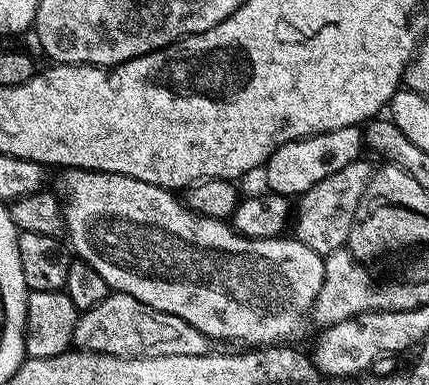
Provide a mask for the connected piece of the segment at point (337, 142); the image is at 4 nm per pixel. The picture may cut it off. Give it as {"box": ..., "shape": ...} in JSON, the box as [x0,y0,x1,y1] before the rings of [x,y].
{"box":[261,126,356,191],"shape":[[[338,126],[308,138],[294,138],[285,144],[277,144],[277,148],[273,148],[269,156],[265,156],[261,167],[262,185],[269,190],[309,191],[356,153],[355,132],[351,126]]]}

